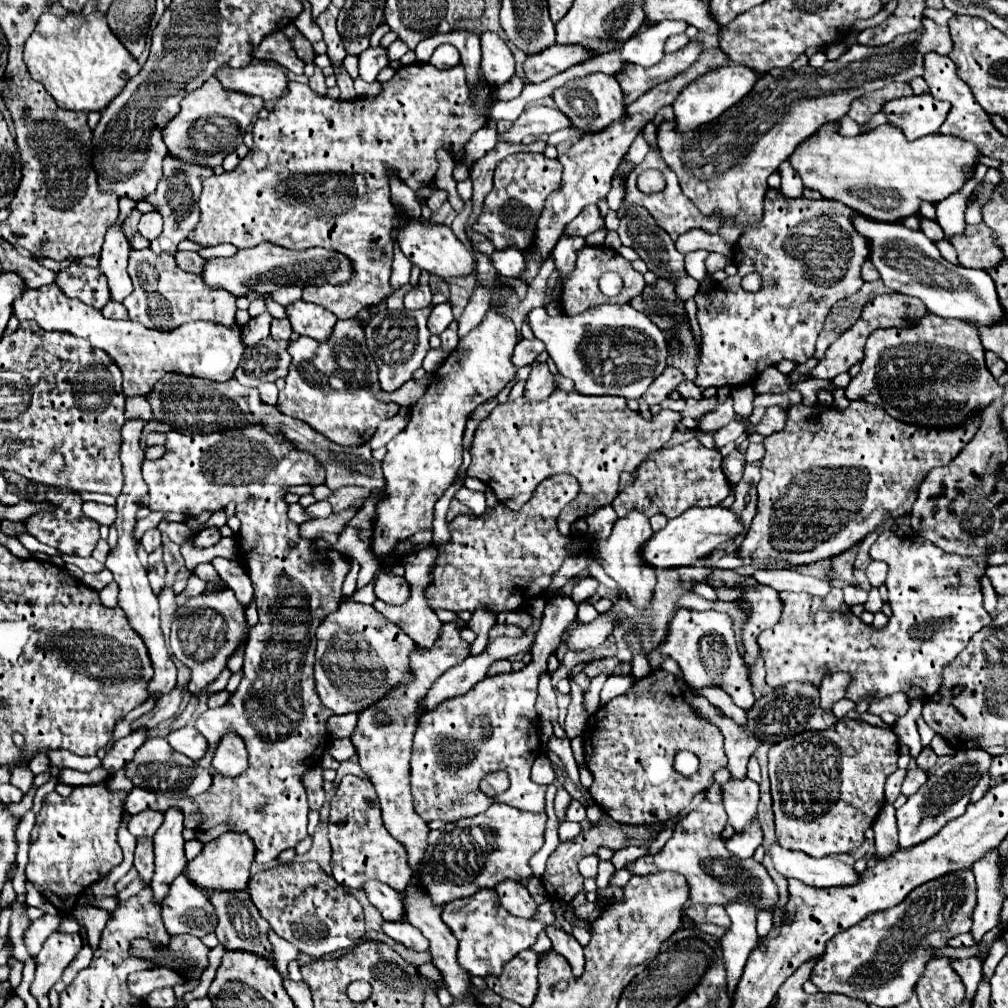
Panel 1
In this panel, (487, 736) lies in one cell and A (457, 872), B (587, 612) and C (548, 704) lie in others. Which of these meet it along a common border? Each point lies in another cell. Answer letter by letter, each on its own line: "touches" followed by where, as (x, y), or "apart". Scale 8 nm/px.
A: touches (492, 804)
B: touches (577, 611)
C: touches (536, 697)

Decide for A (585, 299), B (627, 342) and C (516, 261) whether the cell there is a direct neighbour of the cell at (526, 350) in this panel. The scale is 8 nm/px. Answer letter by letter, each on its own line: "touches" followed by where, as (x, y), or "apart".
A: apart
B: touches (541, 342)
C: apart

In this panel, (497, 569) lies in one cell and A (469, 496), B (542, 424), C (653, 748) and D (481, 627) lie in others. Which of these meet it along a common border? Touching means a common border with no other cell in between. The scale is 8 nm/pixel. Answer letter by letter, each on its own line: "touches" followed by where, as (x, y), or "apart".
A: touches (479, 514)
B: touches (561, 510)
C: apart
D: touches (484, 608)

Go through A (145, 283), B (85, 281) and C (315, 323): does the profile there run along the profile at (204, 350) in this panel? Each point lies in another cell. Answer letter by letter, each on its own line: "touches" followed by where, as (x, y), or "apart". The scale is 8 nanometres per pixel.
A: touches (181, 325)
B: touches (75, 297)
C: apart

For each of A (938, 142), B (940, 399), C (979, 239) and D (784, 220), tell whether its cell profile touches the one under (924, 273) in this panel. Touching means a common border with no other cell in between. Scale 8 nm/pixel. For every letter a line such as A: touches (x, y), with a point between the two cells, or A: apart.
A: touches (880, 220)
B: touches (948, 318)
C: touches (972, 268)
D: touches (861, 233)

